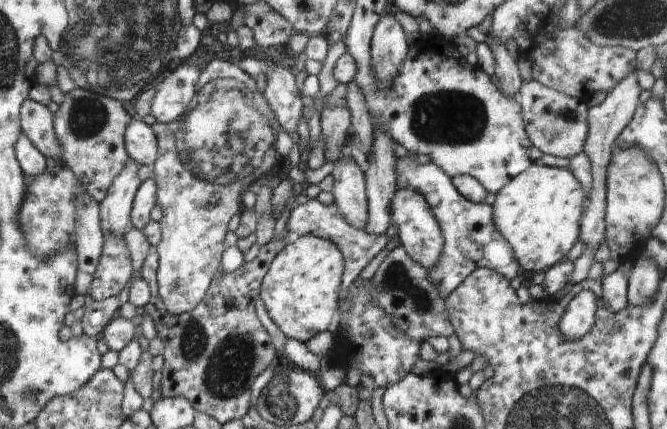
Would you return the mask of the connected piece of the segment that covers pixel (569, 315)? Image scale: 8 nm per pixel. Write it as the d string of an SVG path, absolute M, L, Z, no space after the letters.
M590 290L576 291L577 295L568 303L559 322L564 338L576 340L590 332L595 323L596 297Z

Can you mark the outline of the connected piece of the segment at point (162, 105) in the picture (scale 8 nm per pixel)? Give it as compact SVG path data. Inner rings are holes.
M184 62L176 68L168 78L164 80L157 87L157 93L154 95L151 104L151 114L156 118L158 123L171 123L186 116L190 107L188 104L192 102L197 94L196 82L201 73L203 66L195 66Z

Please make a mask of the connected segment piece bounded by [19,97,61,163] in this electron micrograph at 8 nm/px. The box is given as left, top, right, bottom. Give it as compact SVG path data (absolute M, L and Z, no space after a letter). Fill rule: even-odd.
M28 97L21 106L19 110L19 123L21 132L25 133L30 142L46 157L54 158L57 162L61 163L60 149L58 144L58 139L56 138L54 127L53 127L53 113L41 103L30 99Z

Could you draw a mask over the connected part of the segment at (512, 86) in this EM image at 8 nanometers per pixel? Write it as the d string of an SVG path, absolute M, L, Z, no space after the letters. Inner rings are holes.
M492 32L486 34L485 42L492 51L495 60L495 75L500 80L500 90L506 96L516 96L520 85L523 83L521 79L517 61L508 53L506 45L496 37L492 36Z

